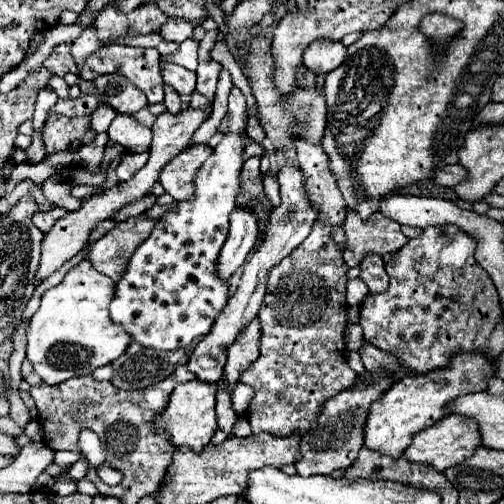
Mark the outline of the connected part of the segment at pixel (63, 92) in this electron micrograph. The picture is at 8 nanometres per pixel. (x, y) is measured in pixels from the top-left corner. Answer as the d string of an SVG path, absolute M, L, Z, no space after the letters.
M50 75L52 77L52 89L56 91L56 95L60 97L60 99L68 99L68 83L62 79L62 77L58 77L58 75Z

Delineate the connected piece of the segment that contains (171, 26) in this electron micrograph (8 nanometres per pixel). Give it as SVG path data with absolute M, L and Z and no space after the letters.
M168 19L162 25L162 39L166 41L176 41L176 39L188 39L194 33L194 25L188 21L176 21L176 19Z

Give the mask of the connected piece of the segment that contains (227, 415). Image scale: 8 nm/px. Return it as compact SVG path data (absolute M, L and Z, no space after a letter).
M218 381L218 427L228 437L232 437L232 429L234 429L236 419L238 419L238 415L232 409L232 401L226 391L226 385L224 385L224 381Z

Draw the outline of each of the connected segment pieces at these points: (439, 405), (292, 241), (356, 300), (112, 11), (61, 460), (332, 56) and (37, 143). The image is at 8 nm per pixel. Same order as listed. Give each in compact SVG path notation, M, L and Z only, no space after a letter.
M460 353L454 357L448 367L442 369L432 369L424 375L406 375L400 381L396 381L378 401L372 403L366 427L364 427L364 437L366 437L366 447L388 453L392 457L400 457L404 449L412 443L412 437L440 419L448 417L448 403L468 395L468 393L478 393L488 389L488 379L496 371L496 359L490 359L484 353Z
M284 165L278 171L276 179L280 183L282 203L272 211L272 221L268 225L268 237L264 239L264 245L260 249L250 253L248 261L244 263L244 273L242 273L238 291L230 297L230 301L222 309L220 317L216 317L210 333L196 345L196 349L190 355L190 361L186 365L200 381L216 383L222 377L228 347L236 341L236 337L242 333L242 329L258 315L258 309L260 309L262 299L264 299L268 271L276 263L280 263L288 253L292 253L300 245L300 241L304 241L304 237L308 237L308 233L312 231L312 225L316 221L318 213L316 213L316 207L312 205L312 201L308 199L306 191L304 191L304 173L302 173L302 169L298 165Z
M358 279L356 283L348 283L348 293L346 293L348 305L360 305L366 293L368 293L368 287L366 283L362 283L362 279Z
M110 1L110 3L100 11L100 15L96 17L94 29L96 29L98 41L100 41L102 45L108 45L108 43L114 43L116 39L128 35L128 19L126 19L126 15L114 5L114 1Z
M60 451L60 453L54 453L54 461L58 465L74 465L82 455L80 453L74 453L74 451Z
M320 37L304 51L304 65L314 73L330 73L342 65L346 57L346 45L328 37Z
M34 131L34 133L32 133L32 143L30 143L30 147L26 149L26 155L30 157L32 163L38 163L38 161L42 161L42 157L46 157L44 139L42 139L42 133L40 133L40 131Z

